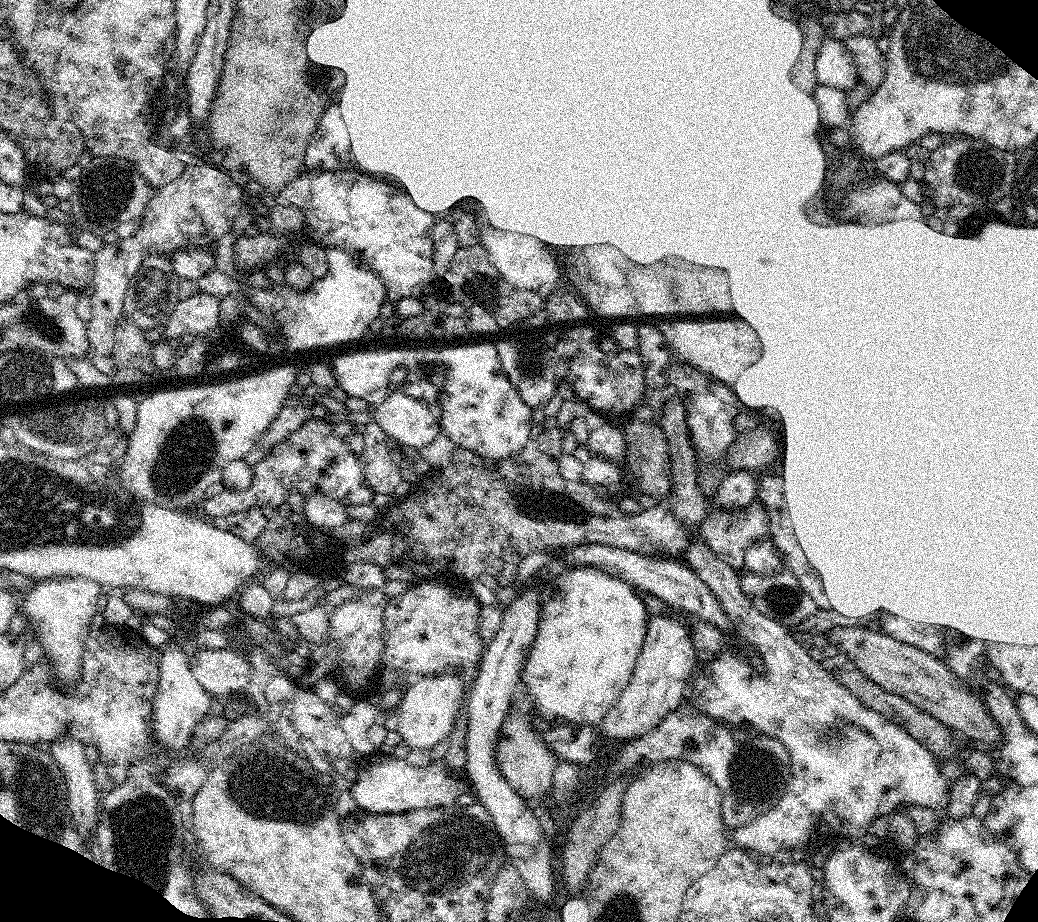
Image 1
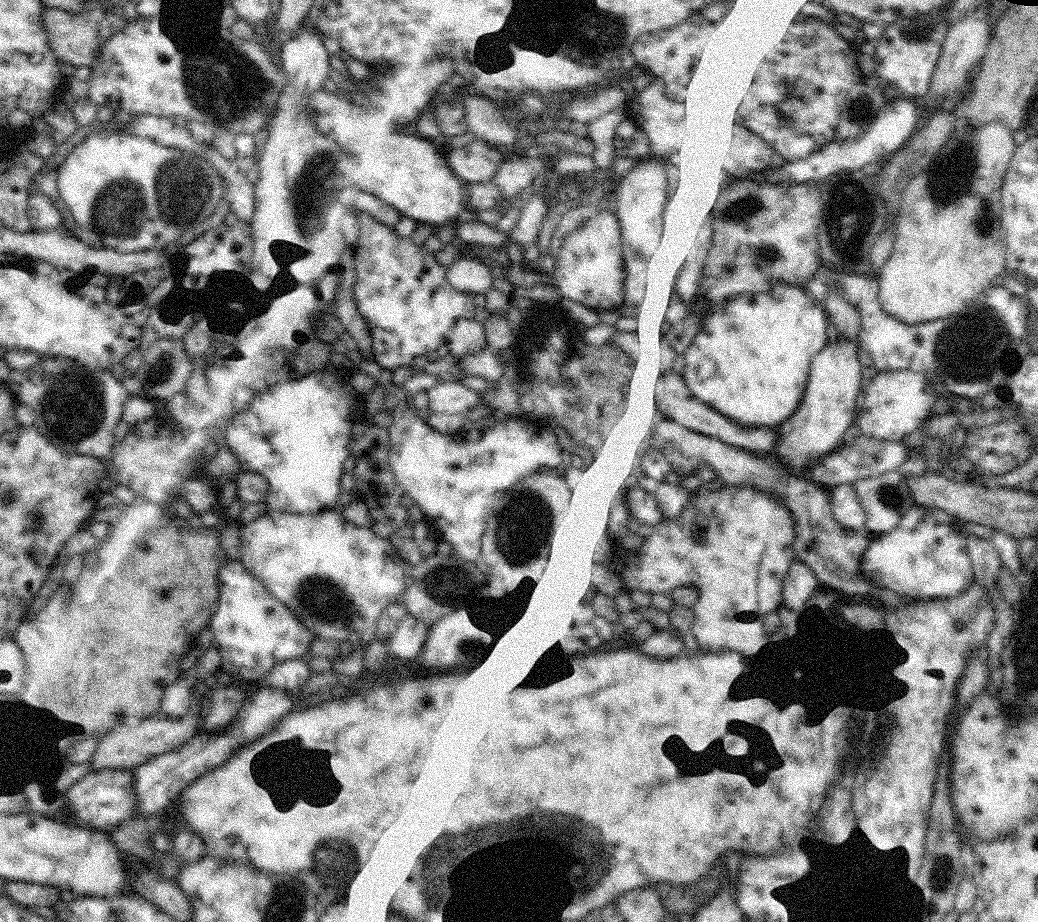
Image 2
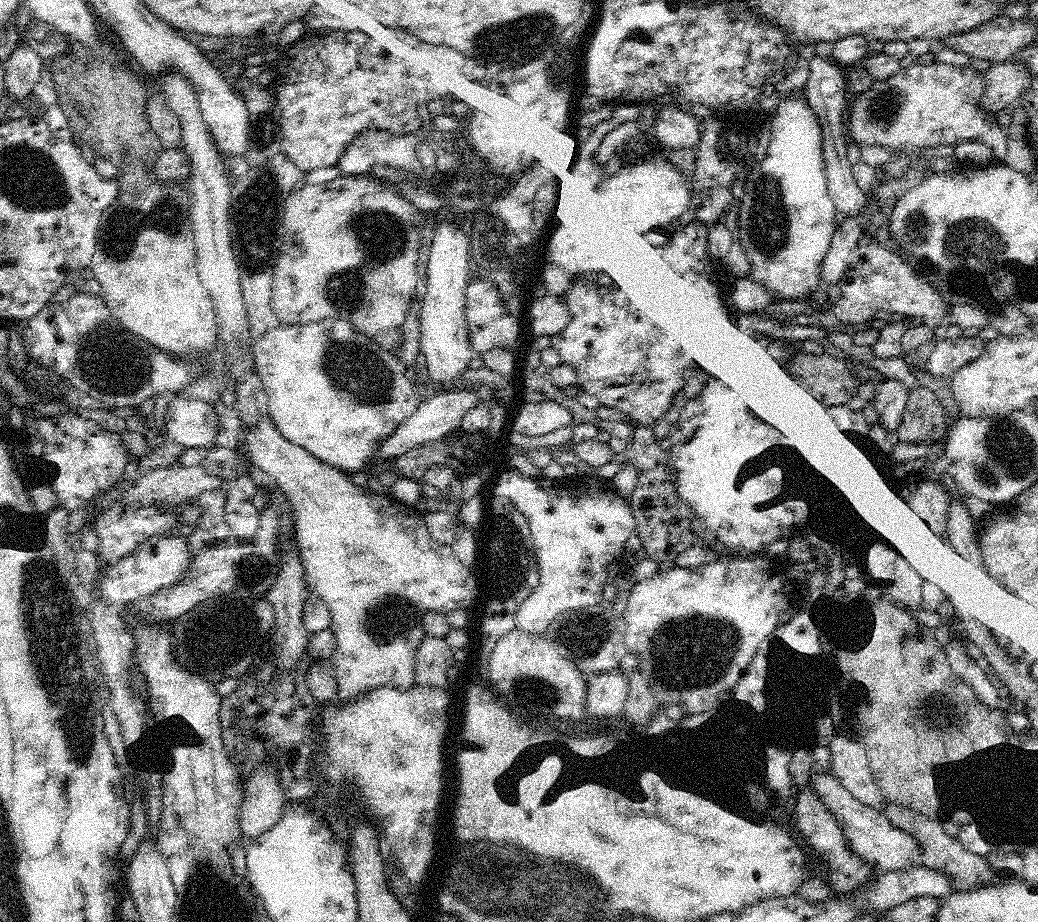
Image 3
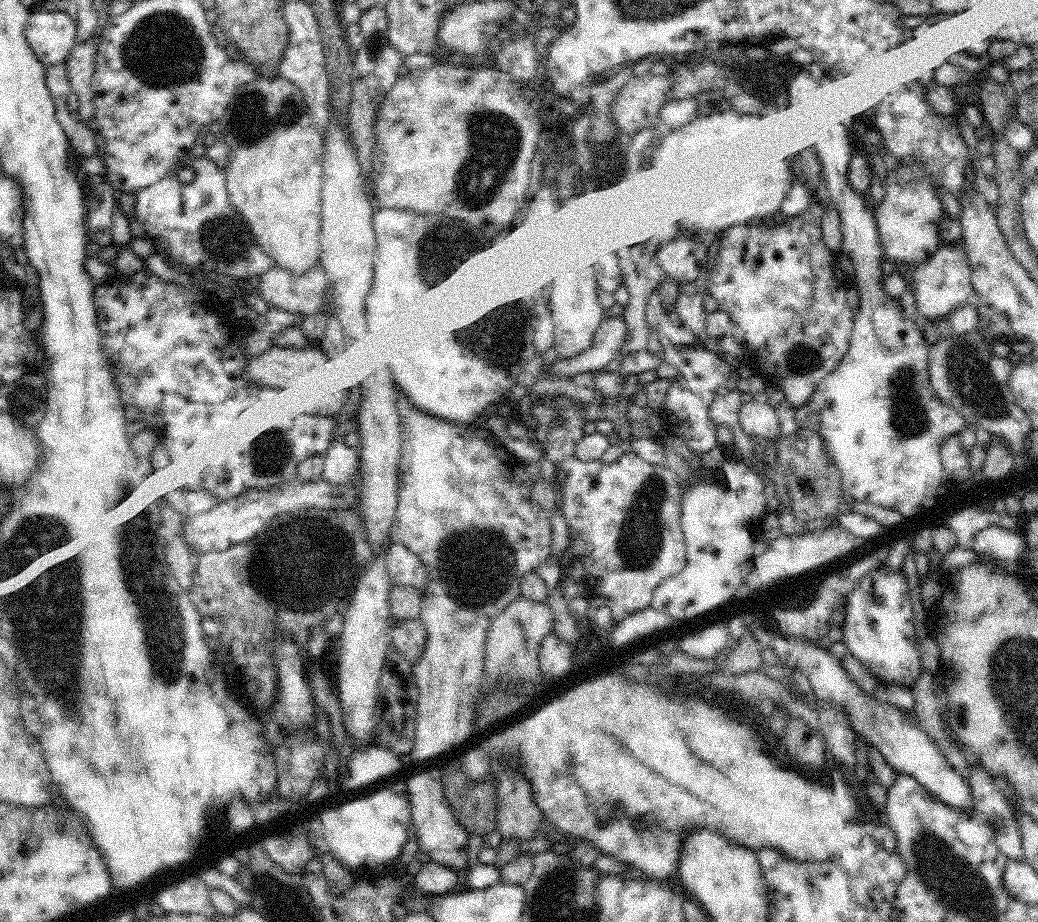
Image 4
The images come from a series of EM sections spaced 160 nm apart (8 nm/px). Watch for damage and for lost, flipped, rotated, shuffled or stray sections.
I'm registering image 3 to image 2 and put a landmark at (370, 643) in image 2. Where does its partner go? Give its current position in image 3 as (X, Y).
(658, 689)

